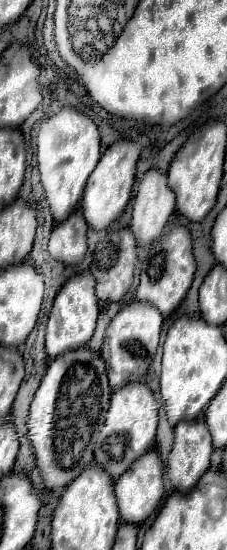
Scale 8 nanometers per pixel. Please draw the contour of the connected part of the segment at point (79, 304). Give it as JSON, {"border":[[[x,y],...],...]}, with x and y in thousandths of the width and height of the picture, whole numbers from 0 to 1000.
{"border":[[[348,496],[348,500],[322,500],[313,507],[295,507],[233,547],[233,562],[225,562],[216,584],[207,584],[198,638],[207,638],[216,653],[242,653],[251,645],[269,645],[286,638],[383,627],[419,602],[427,573],[436,573],[436,544],[419,536],[419,504],[401,496]]]}

